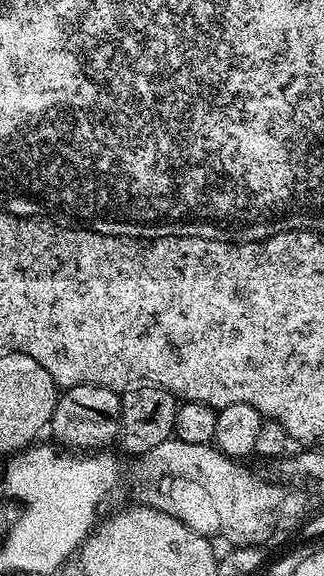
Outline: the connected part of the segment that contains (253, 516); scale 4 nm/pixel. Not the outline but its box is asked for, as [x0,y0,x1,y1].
[139,436,306,547]

